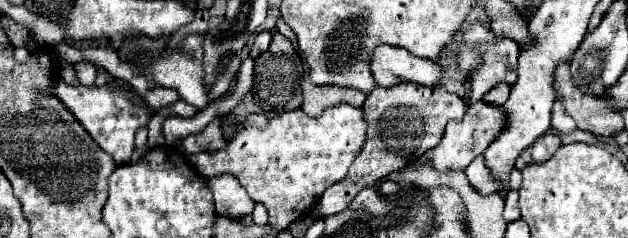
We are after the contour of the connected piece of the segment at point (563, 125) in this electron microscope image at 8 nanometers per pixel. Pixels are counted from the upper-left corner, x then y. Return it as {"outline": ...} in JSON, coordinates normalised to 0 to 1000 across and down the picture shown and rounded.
{"outline":[[[893,429],[881,437],[881,462],[877,462],[877,538],[884,538],[893,563],[906,563],[906,555],[919,546],[916,513],[909,504],[909,487],[903,487],[903,462],[900,462],[900,445]]]}

